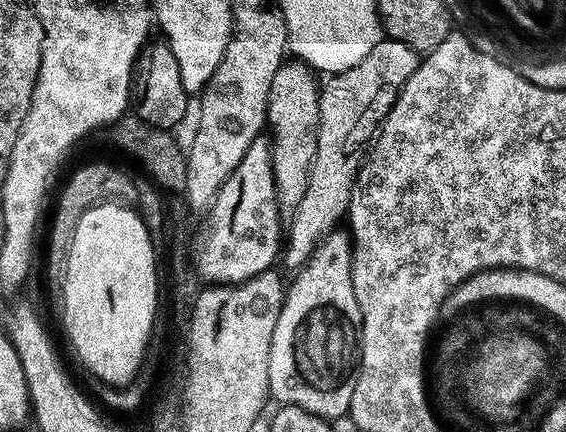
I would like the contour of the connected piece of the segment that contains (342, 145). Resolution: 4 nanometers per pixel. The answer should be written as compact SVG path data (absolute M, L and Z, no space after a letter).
M384 37L360 63L353 65L353 69L340 71L322 84L316 157L312 161L305 197L289 220L291 228L285 231L285 250L281 255L285 266L302 267L315 252L315 246L344 222L355 178L363 166L365 148L374 140L377 128L395 104L395 96L405 81L413 77L420 62L420 52L401 41Z

